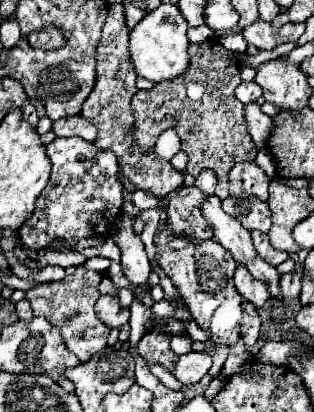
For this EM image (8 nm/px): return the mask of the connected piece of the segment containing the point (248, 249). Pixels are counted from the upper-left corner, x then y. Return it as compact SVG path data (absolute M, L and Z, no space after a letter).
M209 196L207 202L203 204L203 216L211 224L215 232L215 240L223 244L225 250L231 252L237 264L245 266L251 274L255 274L257 280L267 282L269 294L273 300L281 300L281 290L279 290L279 272L275 266L259 258L253 242L251 242L251 232L245 230L235 218L223 212L221 200L217 196Z

